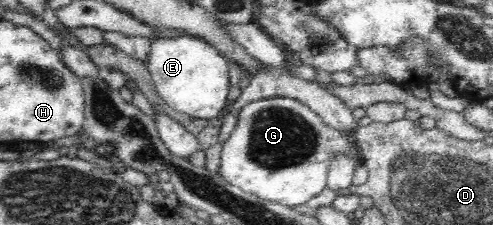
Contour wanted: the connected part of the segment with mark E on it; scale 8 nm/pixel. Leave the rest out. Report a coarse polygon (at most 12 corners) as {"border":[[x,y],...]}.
{"border":[[188,35],[154,38],[145,63],[178,113],[226,106],[230,63]]}

